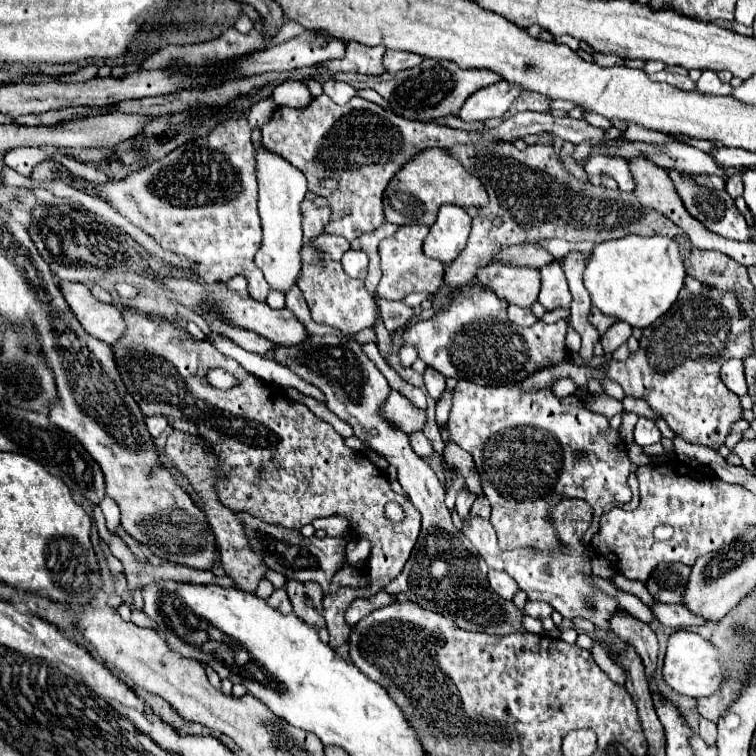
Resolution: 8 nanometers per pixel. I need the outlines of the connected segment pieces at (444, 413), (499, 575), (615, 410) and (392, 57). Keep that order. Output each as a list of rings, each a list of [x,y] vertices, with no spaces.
[[[444,391],[442,399],[436,403],[436,423],[438,427],[444,427],[446,421],[448,421],[448,413],[450,413],[450,405],[452,405],[452,391]]]
[[[490,571],[490,573],[488,573],[488,581],[490,581],[492,589],[494,589],[500,597],[504,597],[506,601],[510,601],[510,599],[518,593],[518,585],[516,585],[516,581],[514,581],[508,573]]]
[[[606,393],[602,394],[599,398],[598,404],[594,402],[595,399],[593,398],[592,401],[589,401],[587,398],[584,399],[586,408],[595,413],[603,414],[608,419],[623,412],[622,401],[610,397],[609,395],[606,395]]]
[[[386,51],[384,53],[384,73],[398,73],[402,69],[410,69],[420,65],[422,57],[406,51]]]

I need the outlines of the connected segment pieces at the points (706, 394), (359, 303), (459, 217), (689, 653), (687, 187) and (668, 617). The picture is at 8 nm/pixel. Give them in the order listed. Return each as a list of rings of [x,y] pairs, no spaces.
[[[686,277],[684,289],[680,291],[676,305],[672,305],[672,309],[664,317],[660,317],[660,321],[656,321],[656,325],[648,325],[648,329],[644,329],[640,349],[636,353],[632,353],[624,363],[612,361],[608,367],[592,369],[592,367],[576,367],[576,365],[564,361],[556,367],[546,367],[546,369],[538,371],[536,375],[530,375],[526,381],[520,383],[520,389],[536,391],[542,387],[550,387],[564,377],[572,379],[578,387],[586,387],[590,379],[598,379],[600,383],[604,379],[612,379],[624,389],[624,393],[628,397],[644,399],[670,425],[670,429],[676,435],[680,435],[684,441],[716,449],[718,445],[724,443],[726,435],[730,433],[730,423],[738,421],[742,415],[742,407],[740,407],[738,397],[732,391],[728,391],[726,385],[720,381],[720,367],[726,359],[744,357],[750,351],[752,351],[750,321],[740,315],[740,309],[736,305],[734,295],[706,287],[700,281]]]
[[[326,257],[326,277],[306,277],[306,279],[308,279],[308,293],[304,293],[304,299],[310,305],[310,313],[316,323],[336,327],[348,335],[376,327],[380,313],[372,295],[364,287],[364,281],[350,279],[342,271],[342,265],[338,261]]]
[[[444,205],[436,223],[424,239],[424,255],[442,263],[452,263],[464,249],[470,235],[470,215],[456,205]]]
[[[678,629],[668,639],[668,651],[664,657],[662,677],[664,677],[666,685],[672,687],[676,693],[700,699],[700,697],[712,695],[718,689],[718,685],[722,681],[722,669],[720,669],[714,647],[706,639],[702,639],[700,635],[696,635],[692,631]]]
[[[668,169],[668,177],[674,183],[674,189],[678,193],[678,197],[684,201],[684,207],[688,209],[688,213],[692,217],[696,217],[706,229],[710,229],[716,235],[734,239],[734,241],[750,241],[750,233],[748,233],[748,223],[744,219],[744,215],[736,209],[732,197],[726,191],[716,191],[716,189],[708,189],[698,185],[688,173],[682,173],[678,169]]]
[[[654,603],[652,607],[654,617],[668,627],[688,627],[688,625],[702,625],[704,621],[700,621],[700,617],[696,617],[694,613],[690,613],[684,605],[666,605],[666,603]]]

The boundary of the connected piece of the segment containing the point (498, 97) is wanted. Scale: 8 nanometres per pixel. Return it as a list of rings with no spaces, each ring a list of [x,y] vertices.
[[[498,81],[496,85],[488,85],[484,89],[478,89],[468,101],[462,105],[458,117],[466,123],[484,123],[486,119],[502,117],[510,103],[522,93],[518,85],[508,85],[506,81]]]

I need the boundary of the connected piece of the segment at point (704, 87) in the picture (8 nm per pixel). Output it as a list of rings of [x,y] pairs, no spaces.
[[[702,71],[702,77],[698,79],[698,91],[708,93],[708,95],[730,95],[732,85],[722,83],[714,71]]]

